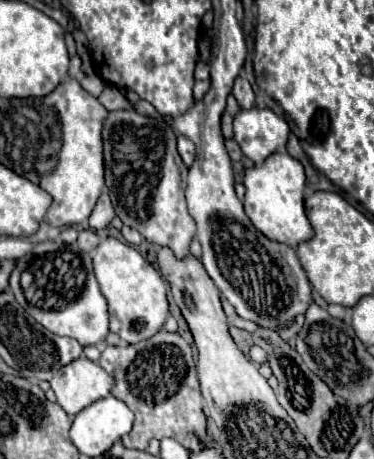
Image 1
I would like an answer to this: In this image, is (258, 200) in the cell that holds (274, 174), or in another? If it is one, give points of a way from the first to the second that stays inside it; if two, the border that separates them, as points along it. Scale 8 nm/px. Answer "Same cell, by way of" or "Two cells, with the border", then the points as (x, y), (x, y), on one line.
Same cell, by way of (270, 187)

